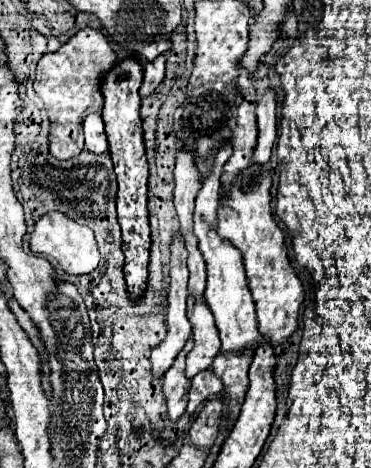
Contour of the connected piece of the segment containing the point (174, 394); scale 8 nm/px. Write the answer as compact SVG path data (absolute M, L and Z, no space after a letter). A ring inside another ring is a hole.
M190 338L186 342L186 346L182 348L182 352L176 356L170 370L164 374L164 398L166 398L170 422L176 422L186 410L190 380L186 380L186 376L184 376L184 366L186 366L184 358L186 358L186 352L190 352L192 344L194 344L194 340Z

